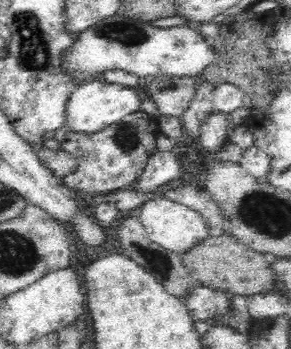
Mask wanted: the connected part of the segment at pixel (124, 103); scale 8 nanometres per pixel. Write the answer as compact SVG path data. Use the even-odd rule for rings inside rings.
M101 78L91 79L83 85L78 85L69 94L66 103L65 121L67 129L76 134L94 134L107 125L123 119L134 111L141 110L144 99L139 90L127 86L115 85Z

